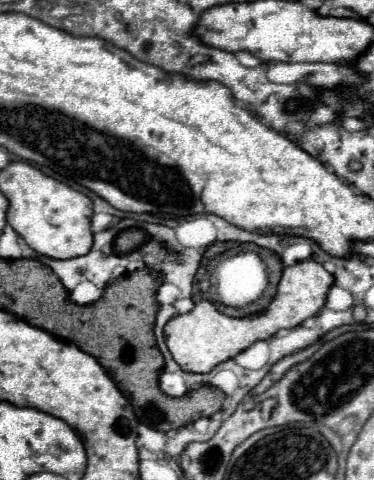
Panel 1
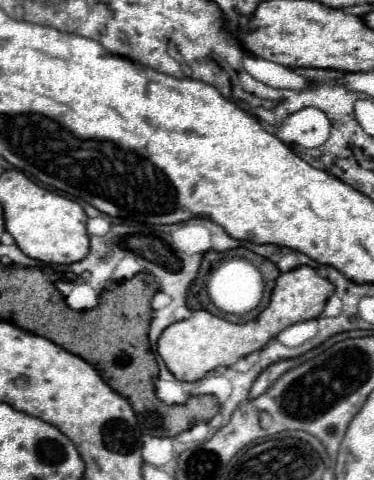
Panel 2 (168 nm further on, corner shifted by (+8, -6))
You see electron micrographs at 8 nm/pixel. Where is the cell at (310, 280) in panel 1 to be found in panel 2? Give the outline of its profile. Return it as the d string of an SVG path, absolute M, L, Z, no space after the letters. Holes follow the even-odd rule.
M298 266L278 276L270 304L256 320L246 324L232 324L206 310L198 310L190 318L174 322L162 332L158 340L158 354L162 356L168 370L178 380L196 382L204 374L216 370L218 366L232 366L236 360L262 350L284 328L302 320L318 318L324 310L326 300L332 294L334 294L334 284L330 280L318 276L316 270L310 266Z

